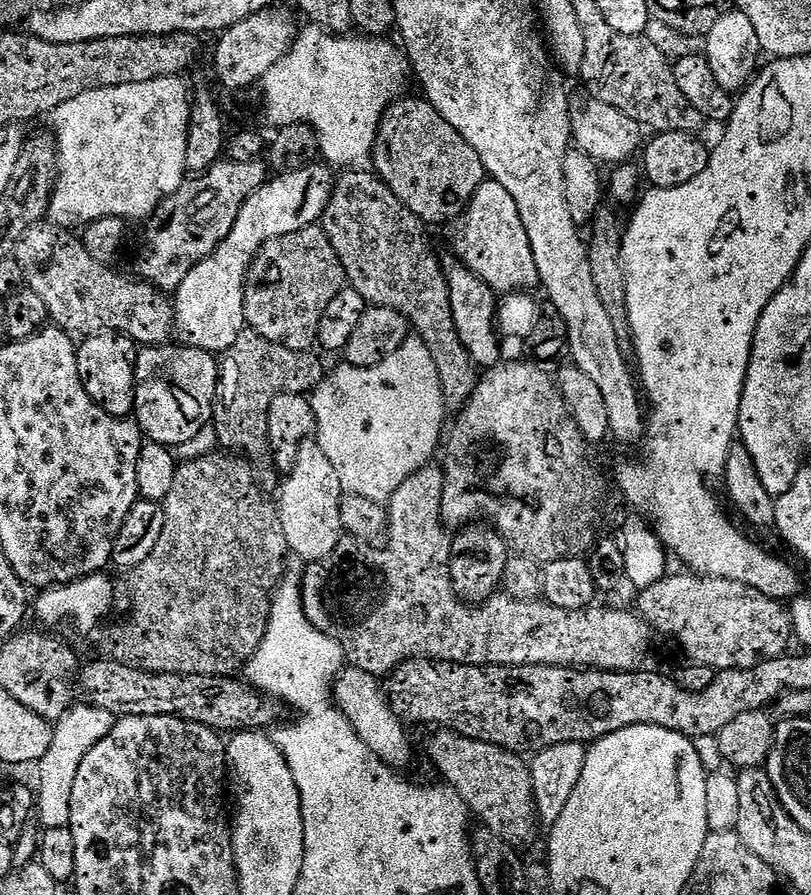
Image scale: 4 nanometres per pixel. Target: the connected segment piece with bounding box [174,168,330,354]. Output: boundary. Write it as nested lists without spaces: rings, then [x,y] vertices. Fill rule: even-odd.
[[[300,168],[297,172],[292,172],[293,170],[285,171],[283,174],[277,175],[280,176],[277,180],[269,179],[267,182],[260,185],[259,188],[256,189],[256,192],[249,196],[246,201],[241,205],[240,208],[235,209],[234,217],[232,220],[232,225],[228,228],[228,233],[224,236],[224,241],[221,244],[217,243],[215,247],[213,247],[212,251],[208,253],[207,256],[204,257],[200,263],[194,265],[190,271],[186,275],[184,275],[184,280],[174,291],[174,297],[176,297],[176,310],[174,306],[174,332],[175,335],[180,335],[180,340],[184,344],[189,344],[192,348],[201,348],[204,352],[216,352],[215,354],[222,354],[226,351],[229,346],[236,341],[238,335],[238,329],[236,329],[236,323],[239,325],[242,320],[242,311],[244,307],[244,279],[247,276],[248,267],[252,264],[252,257],[260,251],[261,245],[266,243],[268,240],[273,240],[274,238],[278,238],[279,236],[291,236],[293,234],[299,233],[300,228],[304,228],[307,226],[311,220],[319,221],[321,219],[325,201],[327,201],[330,195],[329,185],[324,185],[324,176],[320,172],[315,172],[312,168]]]

